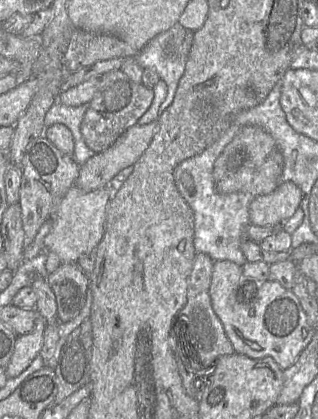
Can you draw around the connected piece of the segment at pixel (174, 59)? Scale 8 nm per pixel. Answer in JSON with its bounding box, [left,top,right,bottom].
[134,23,187,115]

